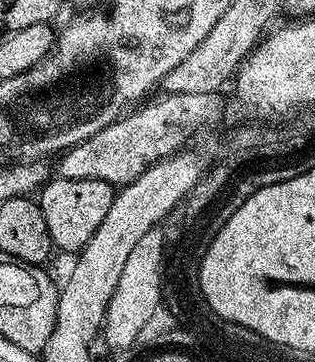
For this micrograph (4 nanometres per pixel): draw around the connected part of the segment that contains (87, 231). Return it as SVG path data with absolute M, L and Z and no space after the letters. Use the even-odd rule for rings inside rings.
M54 177L54 180L50 184L48 183L41 188L43 191L40 206L44 213L44 221L48 221L51 244L57 250L59 247L62 251L77 253L90 240L92 233L96 233L100 221L104 221L104 217L108 217L108 209L112 209L112 201L116 194L115 188L99 179L72 181Z

